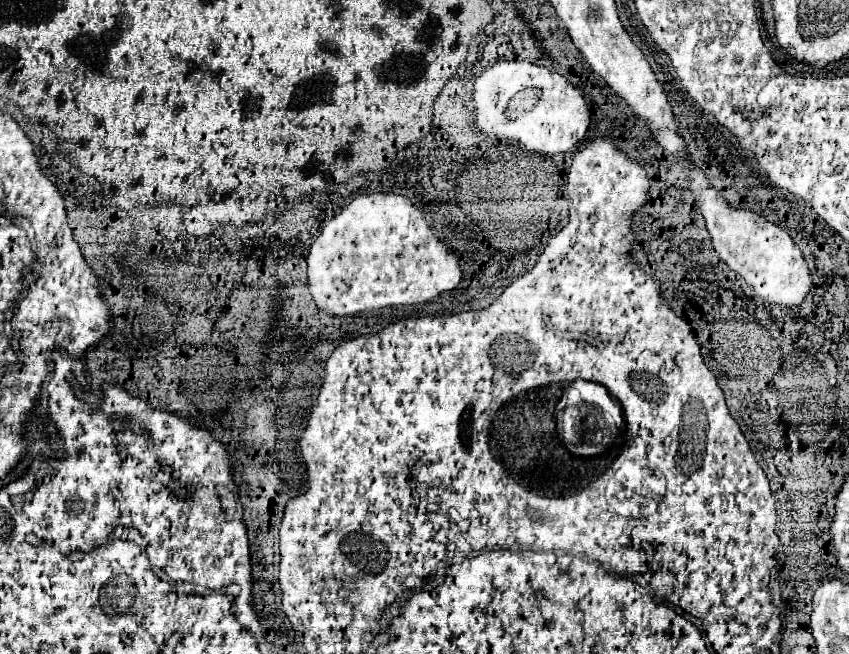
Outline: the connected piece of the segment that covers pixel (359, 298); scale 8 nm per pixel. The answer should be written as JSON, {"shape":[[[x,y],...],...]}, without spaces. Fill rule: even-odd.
{"shape":[[[370,194],[370,196],[354,198],[332,222],[326,224],[326,228],[320,232],[320,236],[316,238],[316,242],[312,244],[310,254],[308,254],[308,284],[310,284],[312,298],[314,298],[314,302],[316,302],[316,306],[320,310],[330,312],[330,314],[338,314],[338,316],[356,314],[356,312],[368,312],[368,310],[384,308],[384,306],[412,306],[412,304],[428,302],[428,300],[432,300],[434,296],[438,296],[442,292],[454,290],[458,286],[460,278],[462,278],[462,268],[458,264],[458,256],[454,254],[454,250],[448,248],[440,240],[436,230],[432,230],[432,224],[424,218],[424,212],[418,206],[414,206],[406,196],[398,196],[398,194]]]}

